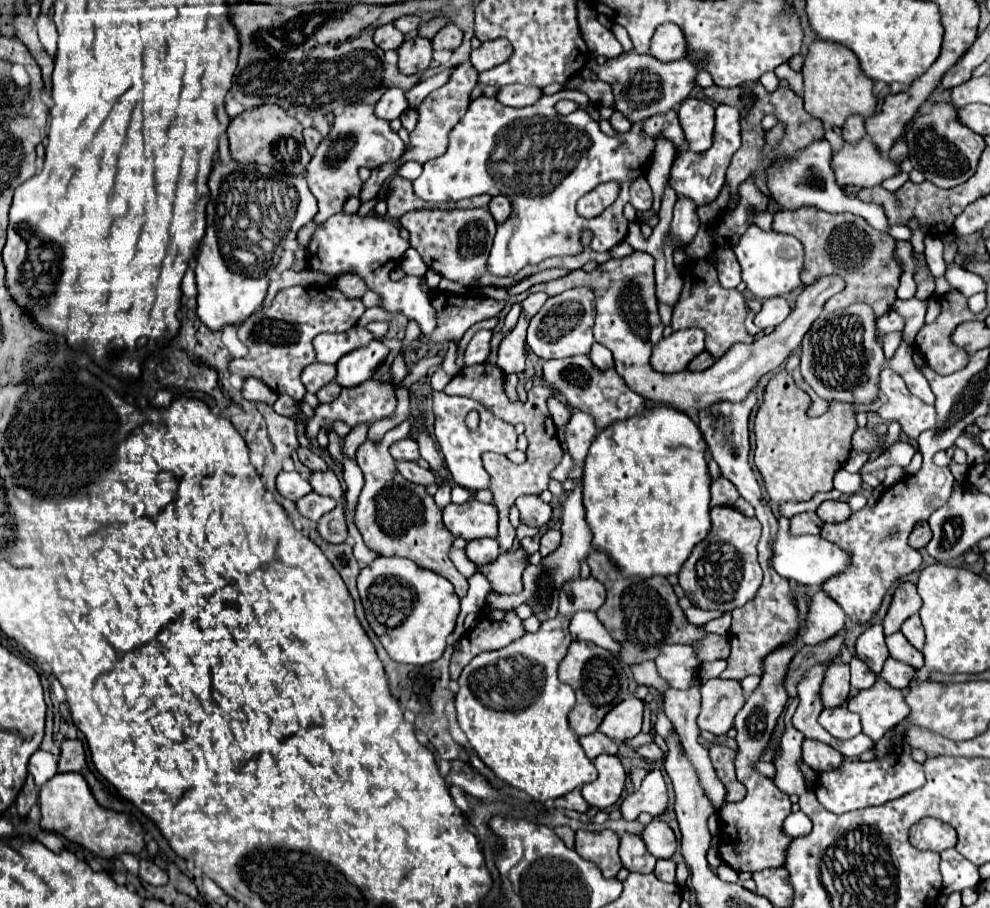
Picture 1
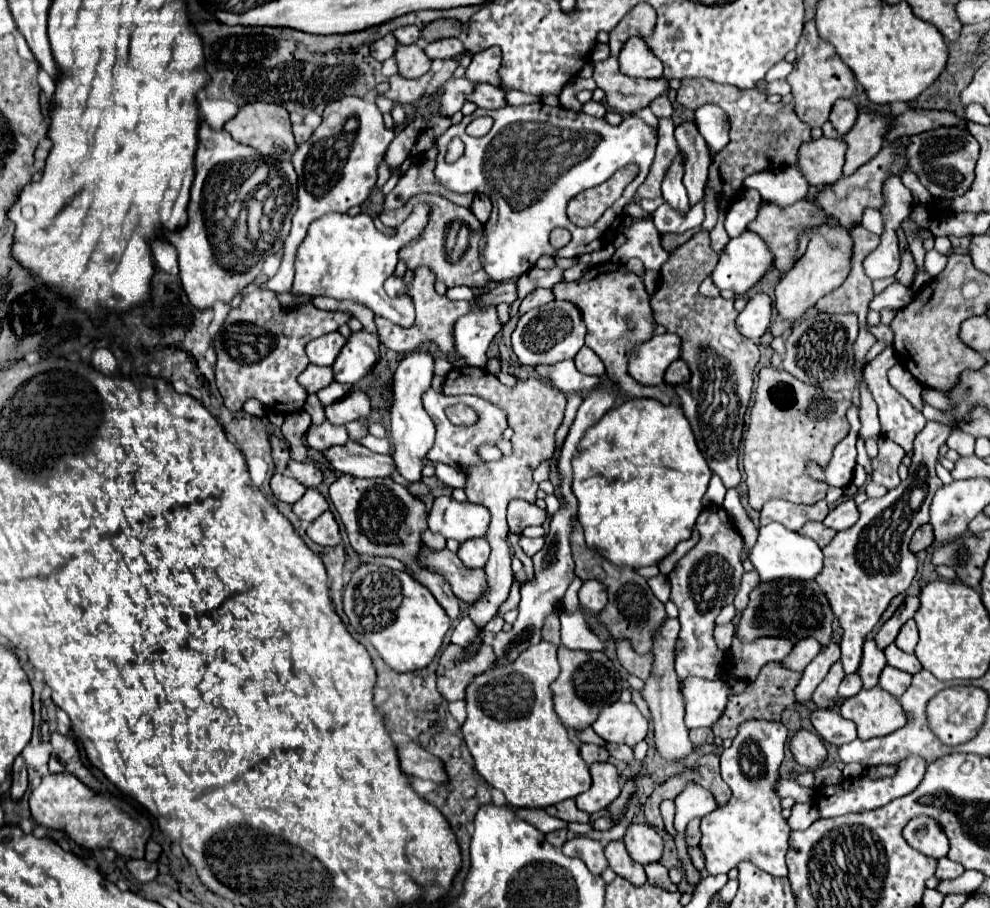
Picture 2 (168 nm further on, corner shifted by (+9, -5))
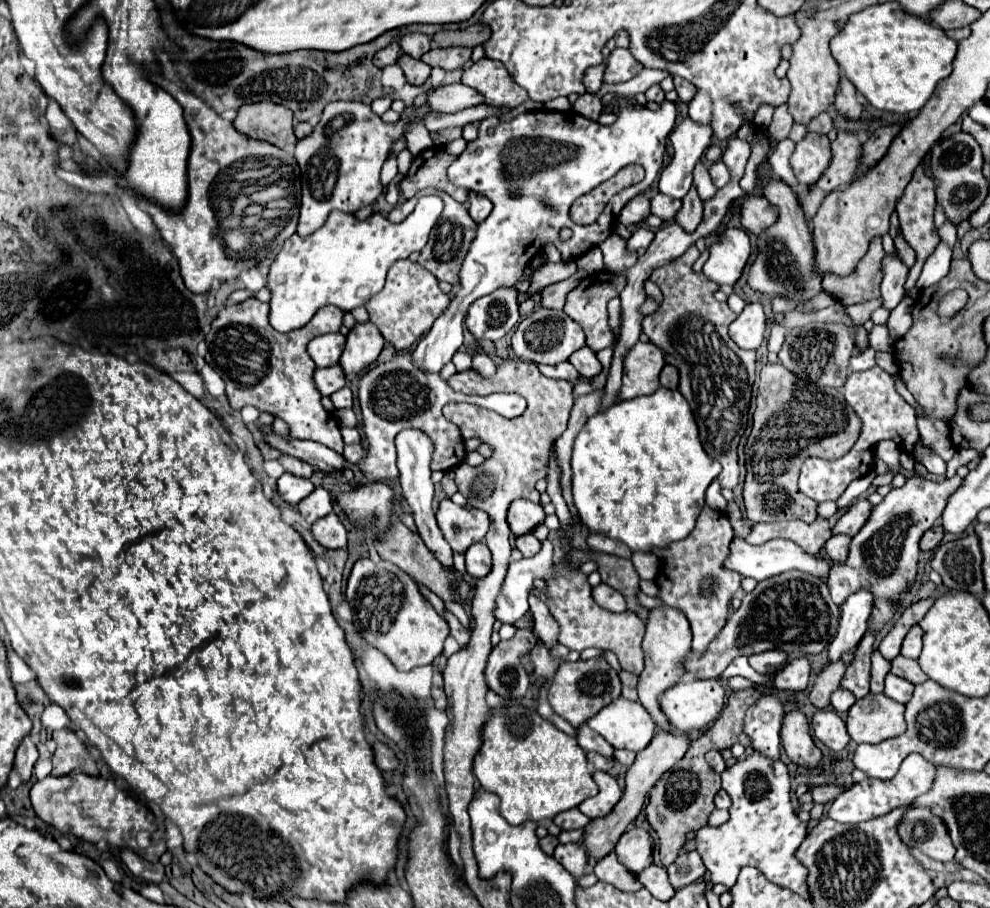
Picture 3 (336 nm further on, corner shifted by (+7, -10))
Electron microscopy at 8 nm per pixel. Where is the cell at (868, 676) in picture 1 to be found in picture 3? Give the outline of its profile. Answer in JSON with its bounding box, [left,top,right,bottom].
[831,689,855,711]

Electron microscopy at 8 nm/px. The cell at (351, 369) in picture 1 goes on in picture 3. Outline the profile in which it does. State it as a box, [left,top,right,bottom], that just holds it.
[339,323,383,375]

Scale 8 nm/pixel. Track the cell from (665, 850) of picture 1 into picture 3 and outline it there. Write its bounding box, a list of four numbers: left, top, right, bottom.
[615,827,653,875]

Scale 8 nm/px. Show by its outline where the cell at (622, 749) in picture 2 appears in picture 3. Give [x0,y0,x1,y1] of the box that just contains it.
[575,725,613,755]

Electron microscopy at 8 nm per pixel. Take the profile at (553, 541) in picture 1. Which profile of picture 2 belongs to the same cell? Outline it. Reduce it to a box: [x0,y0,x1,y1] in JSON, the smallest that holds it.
[519,538,545,556]

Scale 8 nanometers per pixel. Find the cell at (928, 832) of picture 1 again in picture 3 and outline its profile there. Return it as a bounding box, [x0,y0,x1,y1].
[897,807,955,863]

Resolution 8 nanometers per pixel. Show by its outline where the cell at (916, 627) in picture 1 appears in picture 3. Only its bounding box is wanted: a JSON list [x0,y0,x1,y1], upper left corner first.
[901,625,923,659]

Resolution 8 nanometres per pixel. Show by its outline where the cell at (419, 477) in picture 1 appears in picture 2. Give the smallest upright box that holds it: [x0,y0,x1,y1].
[325,440,397,478]

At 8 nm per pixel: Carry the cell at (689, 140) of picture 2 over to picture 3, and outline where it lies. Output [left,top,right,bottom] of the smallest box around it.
[675,189,703,233]

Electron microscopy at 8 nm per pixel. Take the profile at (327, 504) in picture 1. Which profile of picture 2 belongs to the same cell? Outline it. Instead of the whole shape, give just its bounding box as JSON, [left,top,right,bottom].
[293,490,329,522]

